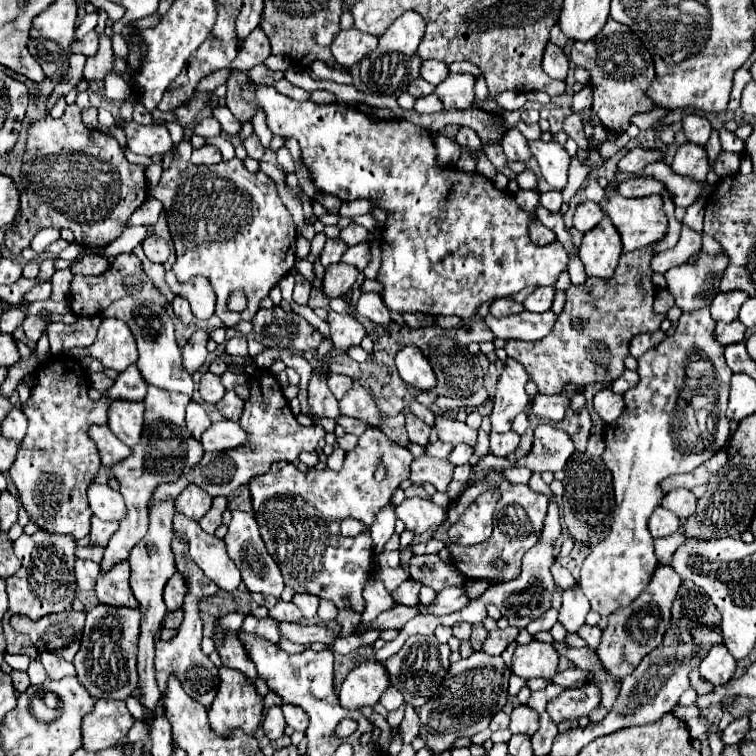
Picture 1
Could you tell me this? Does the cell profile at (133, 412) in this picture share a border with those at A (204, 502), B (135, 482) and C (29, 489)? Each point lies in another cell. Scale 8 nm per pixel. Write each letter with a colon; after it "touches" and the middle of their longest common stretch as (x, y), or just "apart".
A: apart
B: touches (142, 424)
C: touches (107, 412)

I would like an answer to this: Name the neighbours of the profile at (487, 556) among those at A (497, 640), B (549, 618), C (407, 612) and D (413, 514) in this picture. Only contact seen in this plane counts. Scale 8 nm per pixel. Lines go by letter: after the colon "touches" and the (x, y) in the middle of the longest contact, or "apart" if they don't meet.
A: apart
B: apart
C: apart
D: touches (444, 520)

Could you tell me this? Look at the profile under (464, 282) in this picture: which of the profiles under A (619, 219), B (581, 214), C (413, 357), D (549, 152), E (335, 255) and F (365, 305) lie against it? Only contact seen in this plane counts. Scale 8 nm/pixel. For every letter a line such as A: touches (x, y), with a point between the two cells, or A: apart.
A: apart
B: apart
C: apart
D: apart
E: apart
F: touches (384, 302)

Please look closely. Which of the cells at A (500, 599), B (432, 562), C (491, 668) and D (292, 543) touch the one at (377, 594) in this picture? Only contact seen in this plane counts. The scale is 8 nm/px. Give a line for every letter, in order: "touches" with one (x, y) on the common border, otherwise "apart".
A: apart
B: apart
C: apart
D: touches (362, 592)

